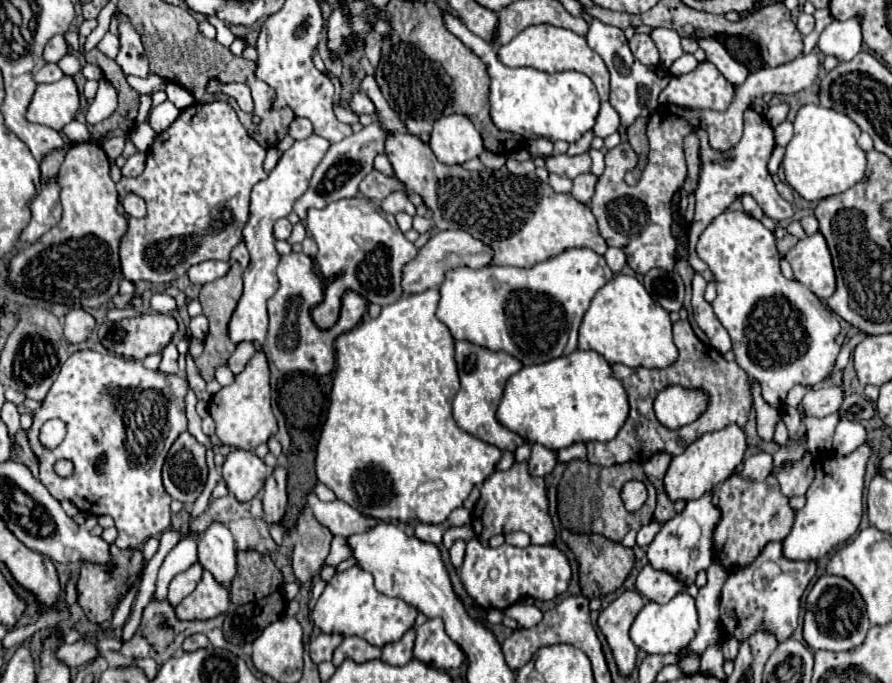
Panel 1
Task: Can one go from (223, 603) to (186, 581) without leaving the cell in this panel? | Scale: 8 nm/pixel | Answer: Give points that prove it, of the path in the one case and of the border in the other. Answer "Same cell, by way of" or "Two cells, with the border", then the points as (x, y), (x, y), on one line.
Two cells, with the border (174, 607), (177, 607), (195, 590), (203, 577), (204, 570)

